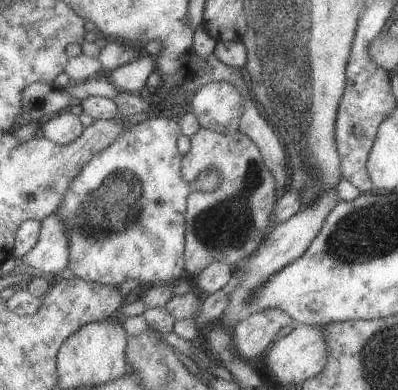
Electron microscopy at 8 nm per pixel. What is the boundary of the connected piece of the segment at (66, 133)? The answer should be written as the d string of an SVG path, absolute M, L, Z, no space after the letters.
M70 109L44 120L40 126L44 136L59 143L59 145L73 143L83 135L86 128L81 123L81 119L75 113L71 113Z

